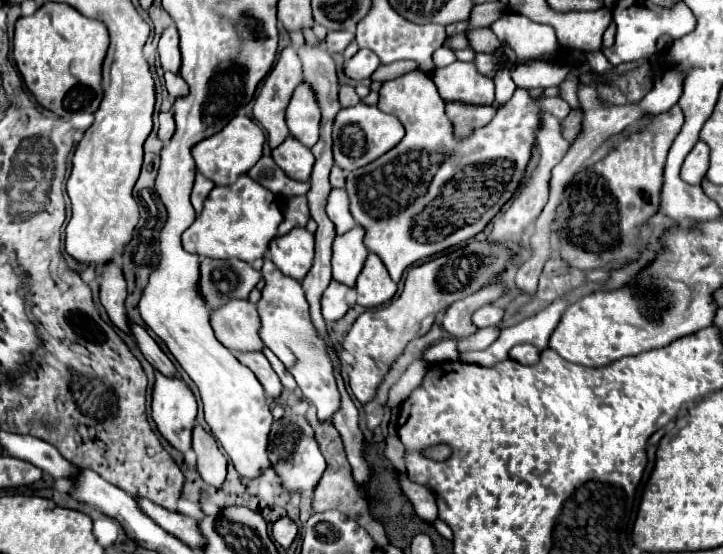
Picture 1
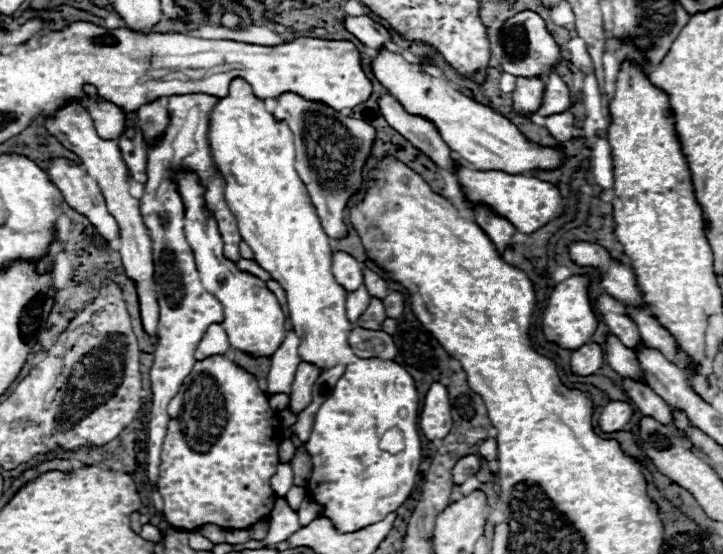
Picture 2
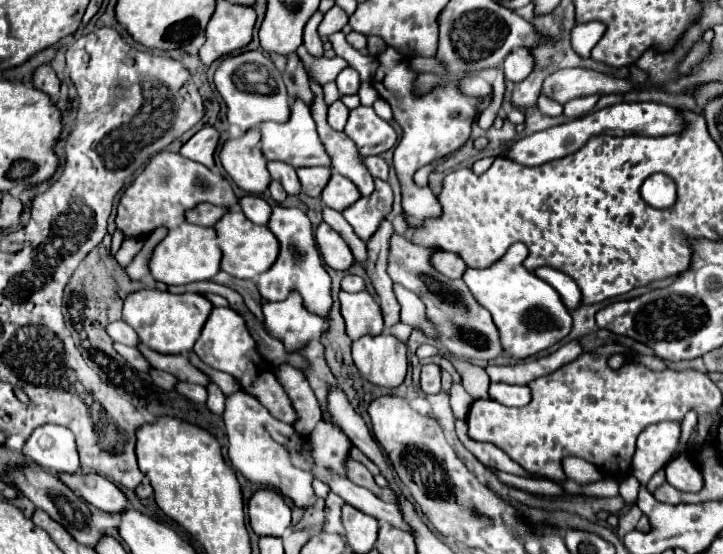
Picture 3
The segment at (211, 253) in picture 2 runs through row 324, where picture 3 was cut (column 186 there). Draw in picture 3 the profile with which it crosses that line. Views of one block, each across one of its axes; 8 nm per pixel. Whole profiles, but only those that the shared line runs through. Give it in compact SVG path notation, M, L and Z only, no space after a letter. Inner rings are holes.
M188 222L172 228L164 240L156 244L148 258L148 270L156 282L182 286L198 280L210 280L220 270L220 248L216 246L214 228L202 228Z

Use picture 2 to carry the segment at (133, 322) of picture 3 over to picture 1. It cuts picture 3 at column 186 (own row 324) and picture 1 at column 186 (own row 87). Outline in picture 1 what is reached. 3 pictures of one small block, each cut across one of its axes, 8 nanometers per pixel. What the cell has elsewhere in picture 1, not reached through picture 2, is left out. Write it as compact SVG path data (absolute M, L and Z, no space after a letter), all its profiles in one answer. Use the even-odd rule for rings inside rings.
M242 174L232 186L214 186L208 198L204 200L204 210L196 216L194 224L182 234L182 246L188 252L210 258L240 258L244 262L254 262L268 252L268 244L278 236L278 226L284 222L284 214L280 208L280 198L272 194L268 188L260 186L248 174Z

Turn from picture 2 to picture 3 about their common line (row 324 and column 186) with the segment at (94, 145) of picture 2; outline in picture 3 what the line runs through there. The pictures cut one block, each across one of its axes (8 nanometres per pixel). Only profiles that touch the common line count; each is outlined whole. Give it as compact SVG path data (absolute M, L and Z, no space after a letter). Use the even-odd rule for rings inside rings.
M204 126L182 146L180 154L204 164L206 168L214 168L214 152L216 152L218 140L220 140L220 132L212 126Z

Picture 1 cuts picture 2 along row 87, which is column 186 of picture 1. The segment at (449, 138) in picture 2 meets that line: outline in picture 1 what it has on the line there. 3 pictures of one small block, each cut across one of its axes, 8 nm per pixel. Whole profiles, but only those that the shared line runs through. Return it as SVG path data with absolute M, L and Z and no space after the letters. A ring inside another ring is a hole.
M156 370L152 394L152 418L160 434L180 452L190 448L196 418L196 398L182 378L168 378Z

